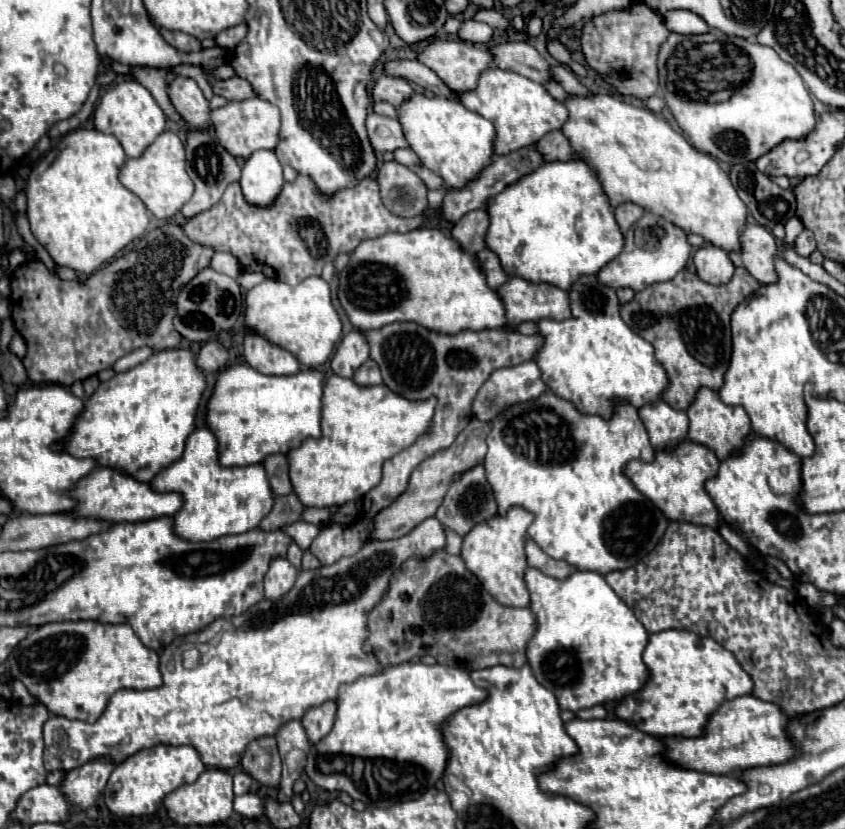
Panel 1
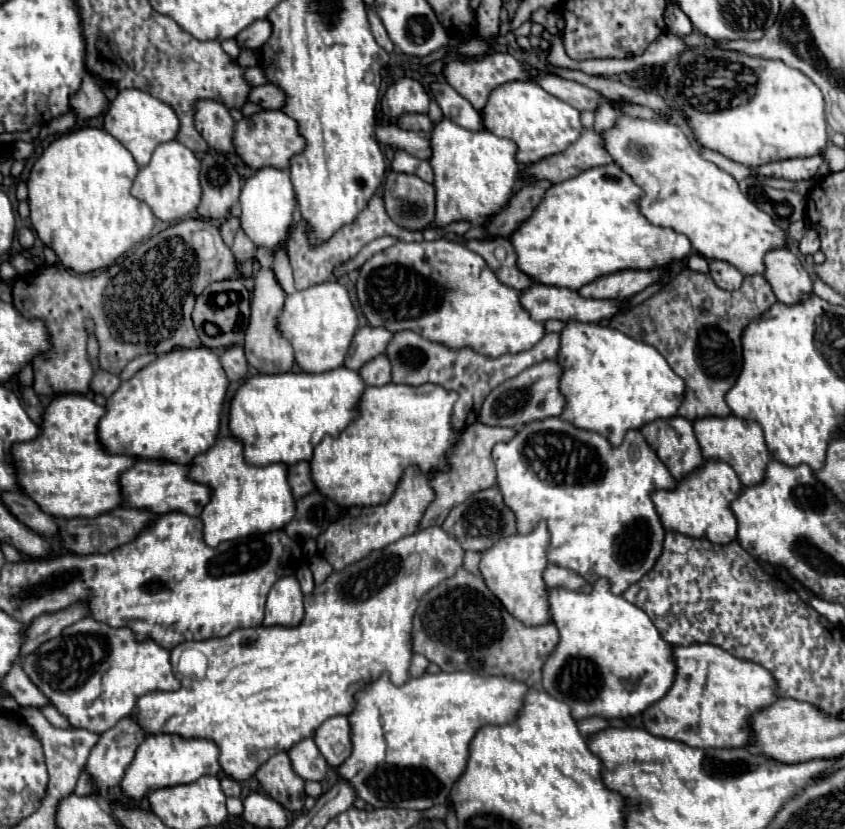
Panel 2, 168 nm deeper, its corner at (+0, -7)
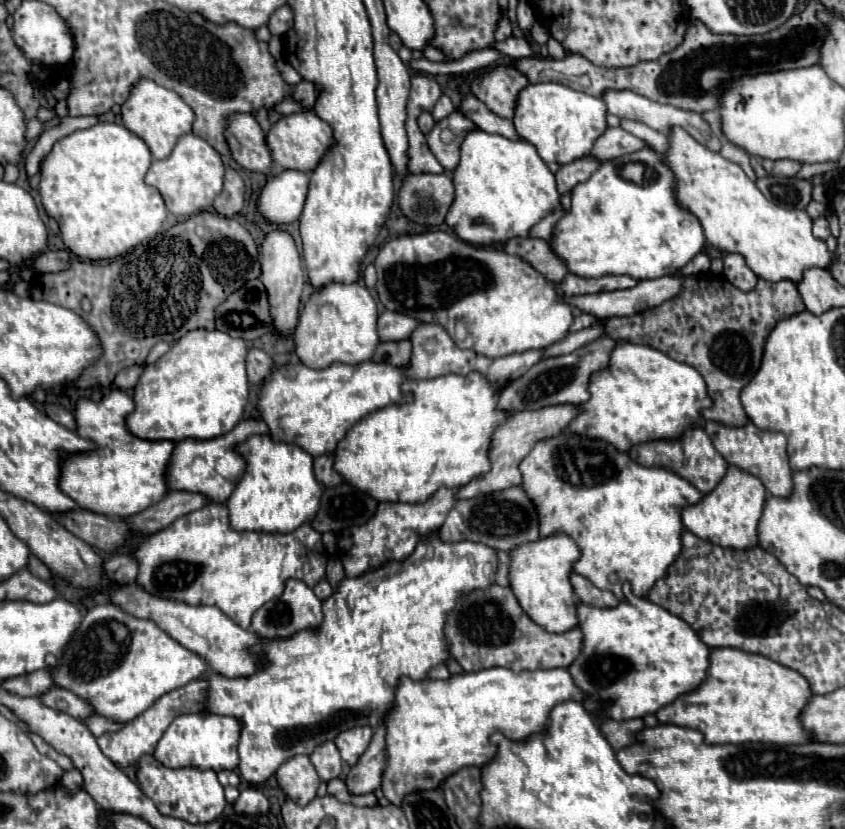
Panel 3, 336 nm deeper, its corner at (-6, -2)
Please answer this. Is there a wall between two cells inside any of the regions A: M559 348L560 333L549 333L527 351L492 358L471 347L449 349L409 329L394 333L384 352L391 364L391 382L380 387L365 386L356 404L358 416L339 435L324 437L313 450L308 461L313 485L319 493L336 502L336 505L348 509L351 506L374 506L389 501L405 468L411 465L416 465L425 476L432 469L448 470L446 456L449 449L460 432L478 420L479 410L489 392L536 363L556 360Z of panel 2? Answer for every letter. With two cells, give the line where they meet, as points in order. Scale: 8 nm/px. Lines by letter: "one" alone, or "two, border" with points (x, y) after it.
A: two, border (391, 382), (410, 385), (431, 382), (452, 390), (457, 398), (450, 421), (459, 432)

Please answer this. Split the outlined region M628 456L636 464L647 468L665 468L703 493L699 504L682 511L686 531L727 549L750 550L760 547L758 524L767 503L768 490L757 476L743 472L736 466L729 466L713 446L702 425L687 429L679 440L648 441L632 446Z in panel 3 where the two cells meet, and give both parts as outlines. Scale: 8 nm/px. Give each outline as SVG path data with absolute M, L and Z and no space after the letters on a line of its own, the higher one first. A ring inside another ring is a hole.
M702 425L687 429L679 440L657 440L632 446L628 450L628 456L636 464L647 468L665 468L693 484L699 492L707 494L718 486L721 479L727 474L729 464L725 458L713 446L711 438L705 432Z
M729 466L727 474L712 492L704 494L696 506L688 506L682 511L683 525L686 531L723 548L758 548L758 524L767 499L768 490L757 476Z

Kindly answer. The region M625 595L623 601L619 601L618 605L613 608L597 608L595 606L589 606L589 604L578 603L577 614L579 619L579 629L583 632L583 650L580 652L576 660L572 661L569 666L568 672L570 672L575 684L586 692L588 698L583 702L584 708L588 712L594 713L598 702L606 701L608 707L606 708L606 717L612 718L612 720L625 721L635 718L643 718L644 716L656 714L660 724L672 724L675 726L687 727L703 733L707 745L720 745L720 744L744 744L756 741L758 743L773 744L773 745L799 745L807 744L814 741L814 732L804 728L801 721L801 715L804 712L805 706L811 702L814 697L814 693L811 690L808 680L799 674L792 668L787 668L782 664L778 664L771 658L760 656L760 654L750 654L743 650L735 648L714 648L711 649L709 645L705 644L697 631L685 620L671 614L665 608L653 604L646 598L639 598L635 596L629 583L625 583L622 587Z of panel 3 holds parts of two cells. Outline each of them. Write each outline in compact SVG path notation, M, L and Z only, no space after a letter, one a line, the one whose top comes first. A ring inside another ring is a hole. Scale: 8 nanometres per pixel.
M625 583L622 590L625 599L613 608L597 608L578 603L578 627L583 632L584 648L568 669L575 684L588 695L582 703L584 708L594 713L598 702L606 701L606 717L617 721L642 719L648 714L656 714L659 709L675 702L679 696L697 690L707 679L712 650L685 620L653 604L647 597L635 596L629 583Z
M714 648L711 650L705 682L697 690L679 696L671 705L659 709L656 715L660 724L699 730L703 733L707 745L739 745L752 741L773 745L799 745L814 741L814 732L804 728L801 721L804 708L813 697L808 680L792 668L760 654L750 654L735 648Z

